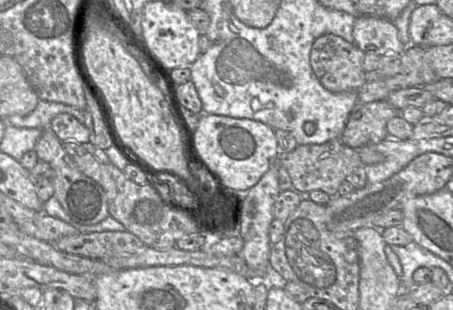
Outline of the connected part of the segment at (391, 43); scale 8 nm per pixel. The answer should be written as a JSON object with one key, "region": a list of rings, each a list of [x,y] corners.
{"region":[[[357,17],[353,28],[355,45],[363,52],[379,56],[403,53],[406,46],[400,41],[398,30],[392,21],[375,17]]]}

